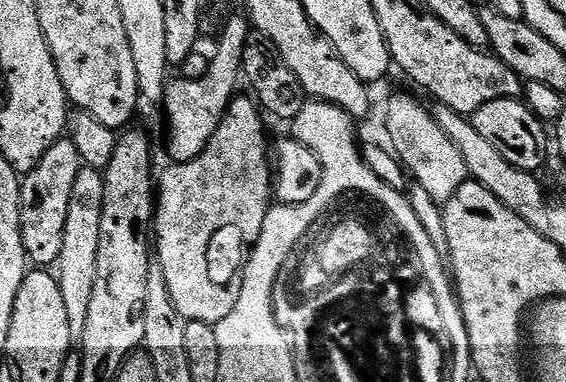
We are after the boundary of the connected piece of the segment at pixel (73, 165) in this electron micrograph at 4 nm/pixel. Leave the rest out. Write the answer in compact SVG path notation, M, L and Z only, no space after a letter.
M60 137L39 158L38 163L22 176L17 204L19 232L26 258L35 262L32 264L51 265L58 257L66 213L70 209L71 189L80 168L81 160L73 141Z

